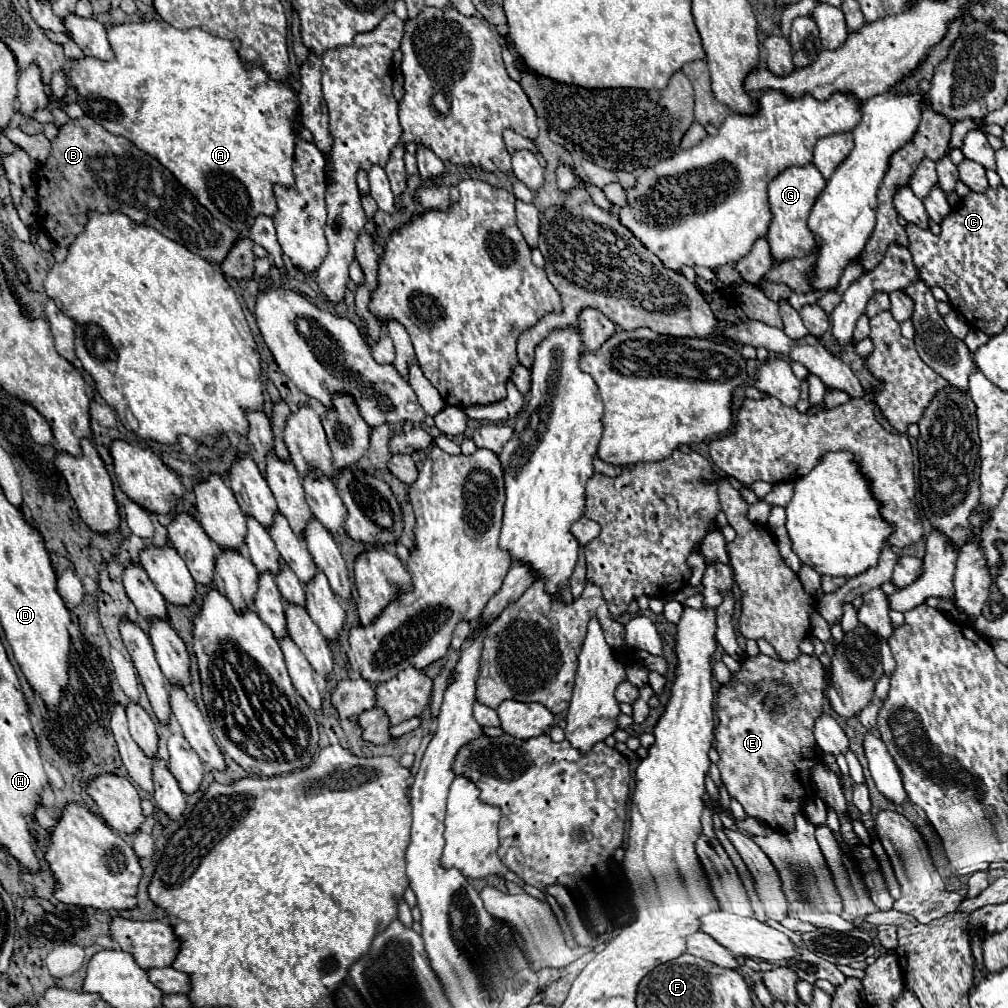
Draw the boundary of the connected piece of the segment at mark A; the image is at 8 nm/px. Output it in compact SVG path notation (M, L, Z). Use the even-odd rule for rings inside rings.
M142 21L142 23L122 23L122 25L114 25L108 29L108 41L110 47L114 51L114 59L112 61L102 61L96 57L80 57L74 59L70 69L66 71L68 77L68 85L72 89L76 89L78 93L78 105L82 107L82 111L96 119L96 123L100 123L104 129L108 129L114 135L124 135L126 139L130 139L132 143L136 143L136 147L140 147L144 153L152 155L154 159L158 159L168 171L172 171L172 175L176 175L176 179L192 193L196 195L196 201L200 205L204 205L214 219L224 221L228 227L232 227L234 231L238 231L240 235L246 235L254 223L254 219L258 215L274 215L276 213L276 201L274 201L274 193L272 193L272 185L280 183L284 187L290 187L294 183L294 175L292 175L292 163L294 163L294 133L292 133L292 119L298 111L298 97L296 93L280 81L272 81L262 69L258 67L244 67L238 59L238 45L234 41L226 41L220 37L214 37L206 31L202 31L200 27L194 29L186 29L186 31L178 31L172 25L168 25L166 21Z

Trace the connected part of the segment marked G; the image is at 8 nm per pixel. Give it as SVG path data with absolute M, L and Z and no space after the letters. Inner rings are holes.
M810 163L804 167L788 167L786 171L782 171L776 179L770 181L768 185L768 201L770 201L770 211L772 211L772 221L766 233L772 257L776 263L786 261L786 259L796 259L796 257L804 257L810 255L816 247L814 235L806 225L808 213L816 201L816 197L820 195L820 191L826 187L826 181L822 177L822 173Z

